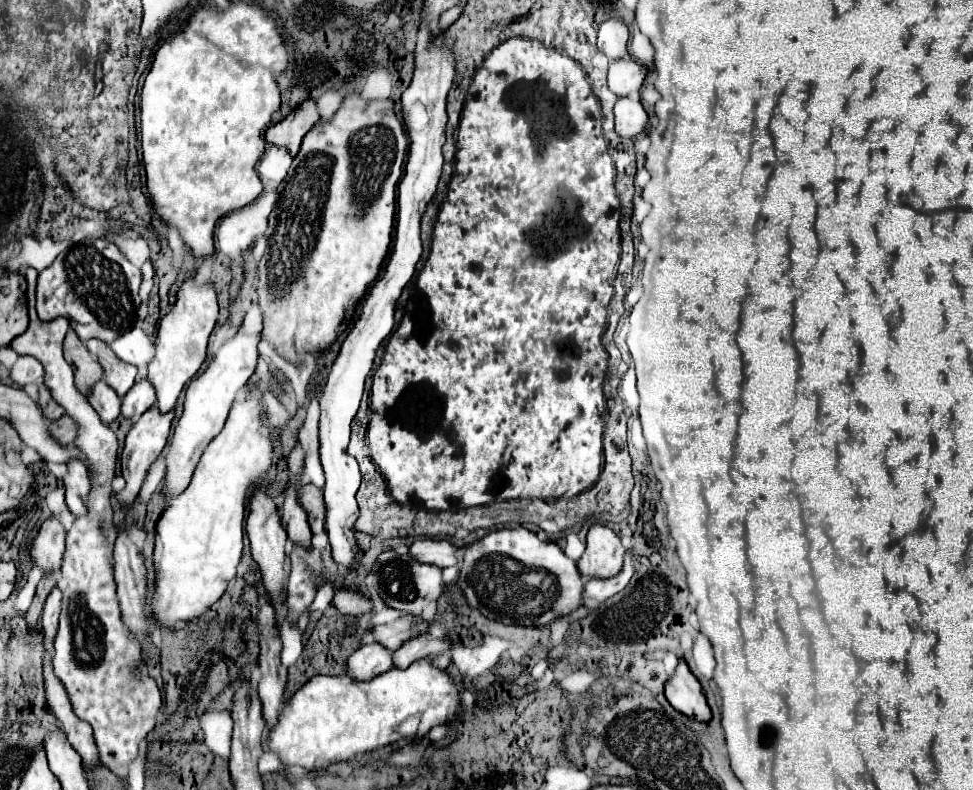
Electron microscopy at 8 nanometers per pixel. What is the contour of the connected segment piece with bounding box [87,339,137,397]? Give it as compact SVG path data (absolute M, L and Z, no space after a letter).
M89 339L87 341L87 349L89 353L101 363L103 371L105 371L105 383L109 387L113 387L117 391L119 397L125 397L125 393L133 387L135 383L135 375L137 369L125 361L121 361L107 343L99 341L99 339Z

